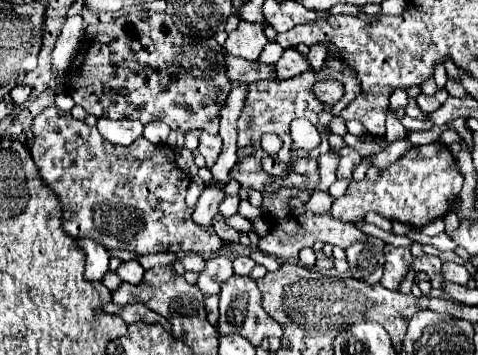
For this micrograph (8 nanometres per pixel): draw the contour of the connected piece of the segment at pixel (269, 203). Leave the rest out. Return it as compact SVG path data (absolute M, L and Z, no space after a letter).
M307 156L295 158L295 162L289 162L289 168L287 168L287 174L291 174L291 172L303 174L307 178L307 182L303 182L303 186L277 186L271 194L263 194L261 212L263 212L263 218L269 222L269 232L257 244L257 248L261 252L275 256L275 258L283 258L283 260L295 260L301 248L305 248L305 246L311 248L317 240L337 244L341 248L347 248L357 240L365 240L363 232L359 232L349 222L339 222L337 218L333 218L331 212L315 214L315 212L305 208L307 200L311 198L311 194L319 186L319 162L317 162L317 158L307 158Z

